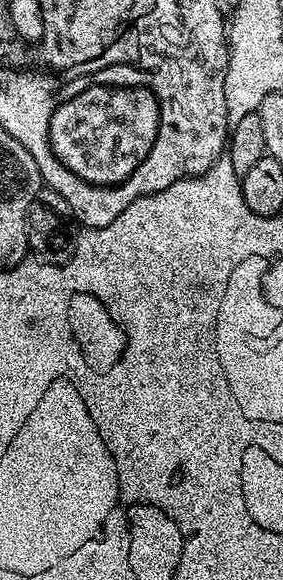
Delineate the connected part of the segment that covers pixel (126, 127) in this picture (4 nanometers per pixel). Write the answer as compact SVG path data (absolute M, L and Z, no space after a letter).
M88 85L81 87L86 89L78 88L74 97L66 96L58 104L57 110L51 115L49 142L59 163L75 171L79 179L92 185L120 185L137 170L143 159L147 159L159 131L161 105L156 95L143 85Z

